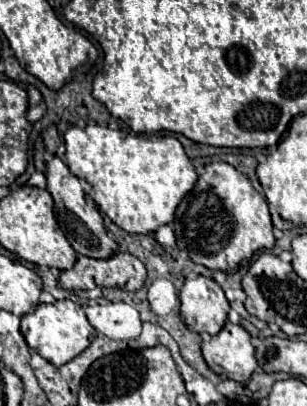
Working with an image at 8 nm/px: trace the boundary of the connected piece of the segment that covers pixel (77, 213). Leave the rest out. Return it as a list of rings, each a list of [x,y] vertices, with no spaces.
[[[53,157],[47,163],[47,191],[55,199],[55,219],[65,233],[71,247],[85,257],[91,259],[109,259],[117,253],[117,241],[113,237],[107,237],[107,229],[103,225],[103,217],[95,205],[95,201],[89,195],[91,185],[85,180],[77,179],[69,167],[59,159]]]

